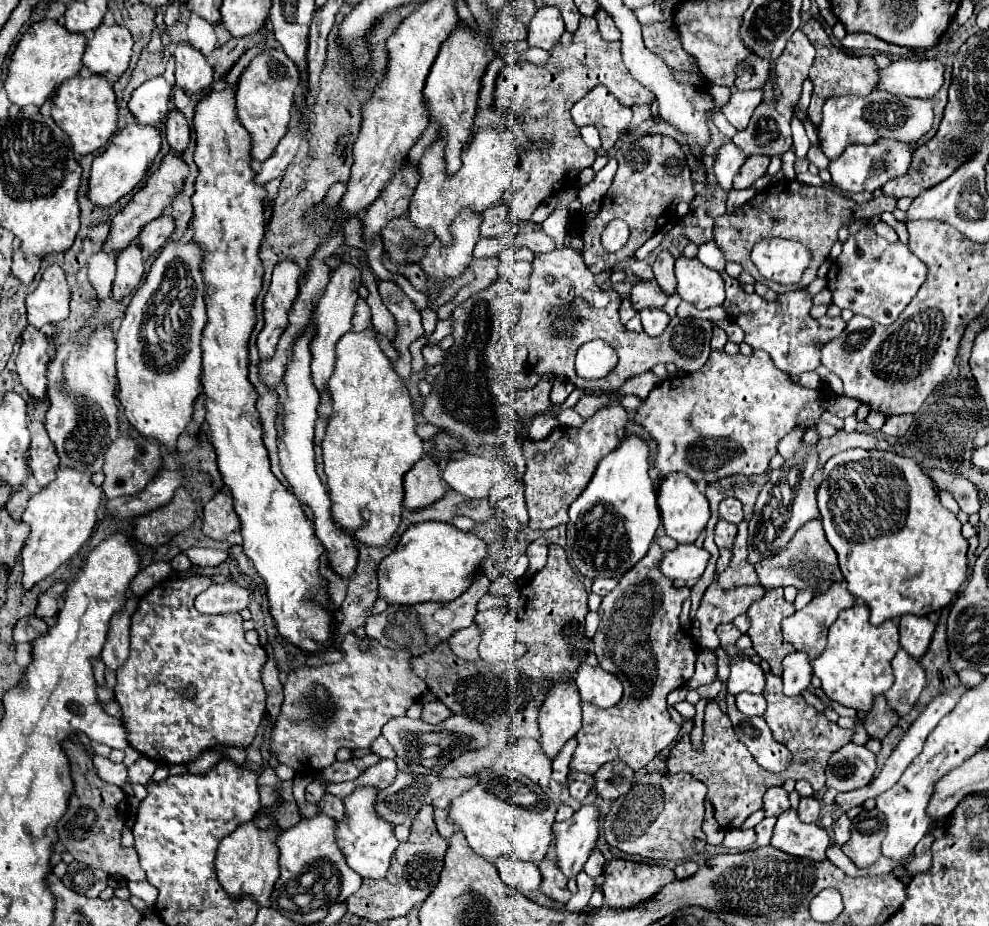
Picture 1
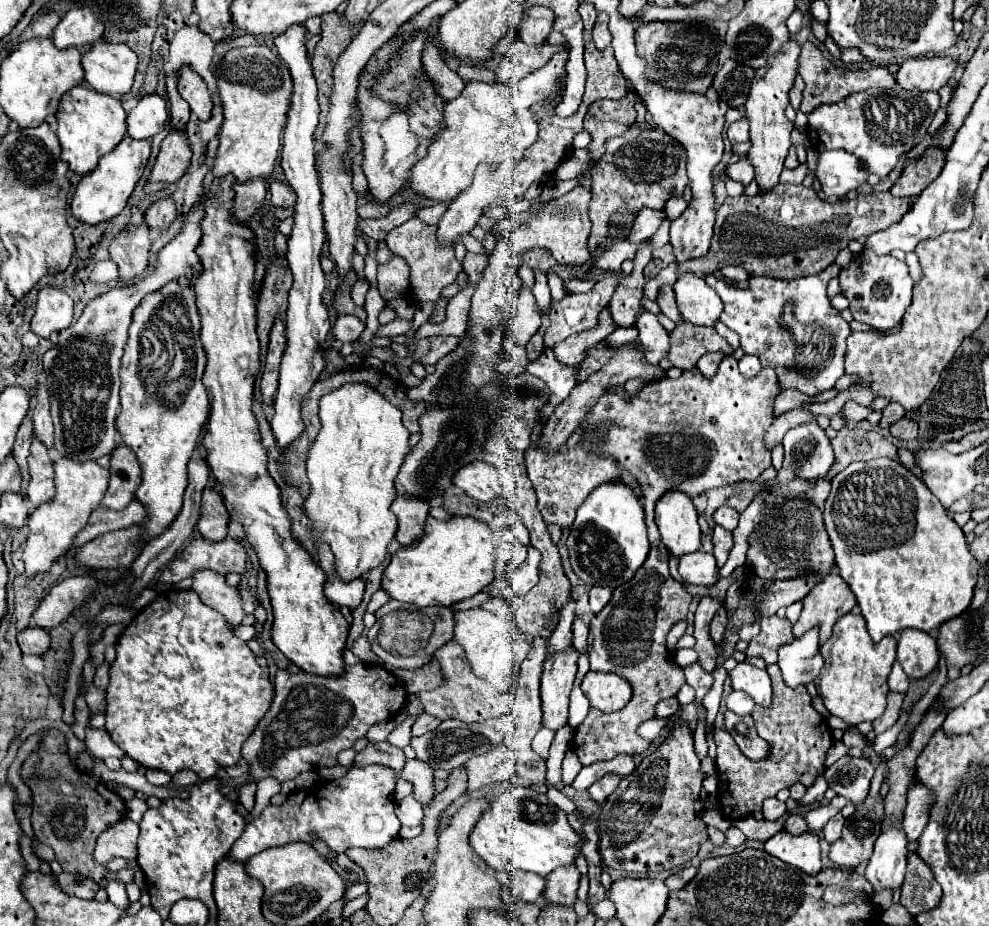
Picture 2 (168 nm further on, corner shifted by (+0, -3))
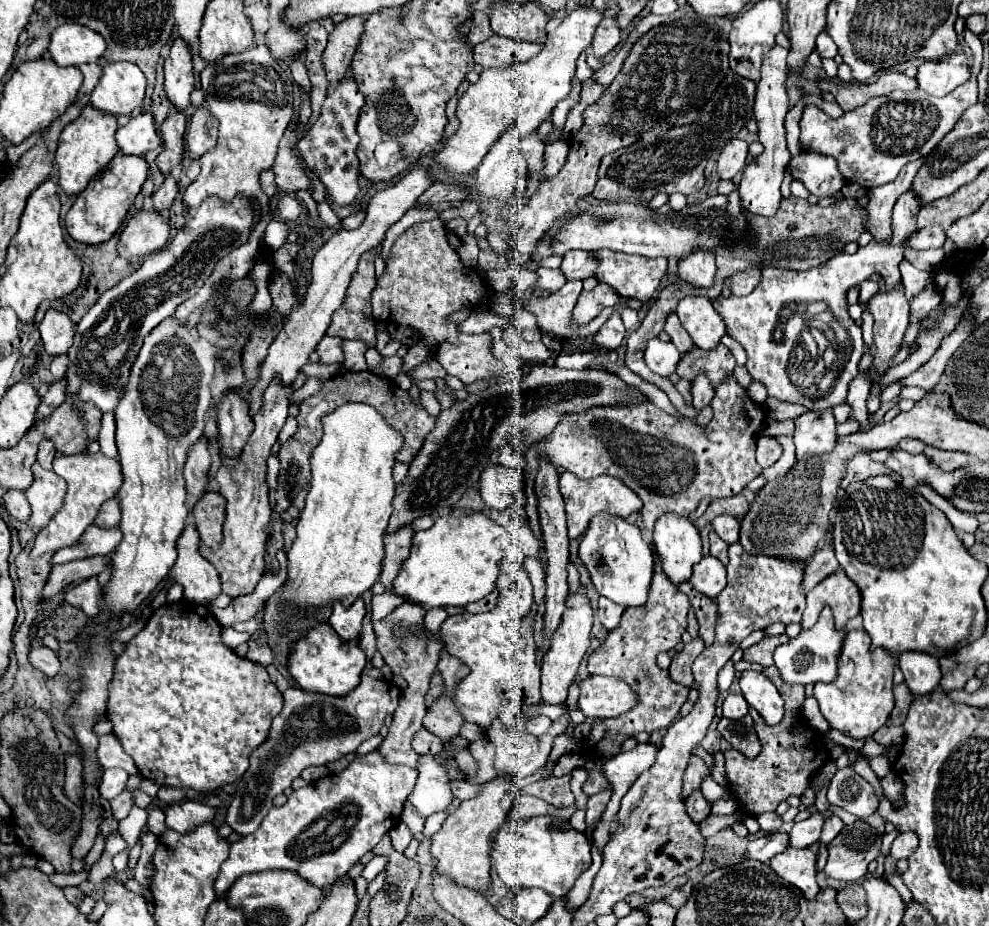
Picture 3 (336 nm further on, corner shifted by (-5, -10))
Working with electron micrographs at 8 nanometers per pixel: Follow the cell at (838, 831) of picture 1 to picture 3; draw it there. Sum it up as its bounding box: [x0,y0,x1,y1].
[819,815,843,845]

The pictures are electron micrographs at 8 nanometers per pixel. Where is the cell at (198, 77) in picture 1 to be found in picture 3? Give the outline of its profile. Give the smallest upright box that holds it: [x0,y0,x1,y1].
[185,107,219,159]

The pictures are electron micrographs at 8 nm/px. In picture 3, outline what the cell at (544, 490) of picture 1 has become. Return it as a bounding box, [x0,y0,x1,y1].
[561,473,643,539]

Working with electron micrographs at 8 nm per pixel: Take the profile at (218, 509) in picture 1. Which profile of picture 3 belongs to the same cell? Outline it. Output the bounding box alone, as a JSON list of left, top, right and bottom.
[193,491,225,547]

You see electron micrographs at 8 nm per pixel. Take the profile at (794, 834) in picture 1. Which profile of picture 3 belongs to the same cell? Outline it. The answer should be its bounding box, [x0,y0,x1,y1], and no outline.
[771,849,819,899]

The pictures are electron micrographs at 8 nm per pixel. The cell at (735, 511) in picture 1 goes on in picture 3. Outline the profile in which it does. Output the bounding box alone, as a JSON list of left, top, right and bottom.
[713,515,739,543]

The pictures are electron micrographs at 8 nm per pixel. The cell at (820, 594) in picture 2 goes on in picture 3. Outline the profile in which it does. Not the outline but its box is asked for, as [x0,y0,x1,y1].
[801,569,861,629]

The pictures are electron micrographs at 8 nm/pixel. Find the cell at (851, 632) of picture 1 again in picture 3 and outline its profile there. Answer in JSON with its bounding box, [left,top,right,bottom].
[813,631,895,739]

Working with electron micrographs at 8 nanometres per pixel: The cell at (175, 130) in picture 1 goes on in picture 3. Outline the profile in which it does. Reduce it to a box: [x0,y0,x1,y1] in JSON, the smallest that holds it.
[165,37,195,111]

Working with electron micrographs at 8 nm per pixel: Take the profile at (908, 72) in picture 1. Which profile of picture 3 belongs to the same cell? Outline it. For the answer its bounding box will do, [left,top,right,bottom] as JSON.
[919,53,969,97]

